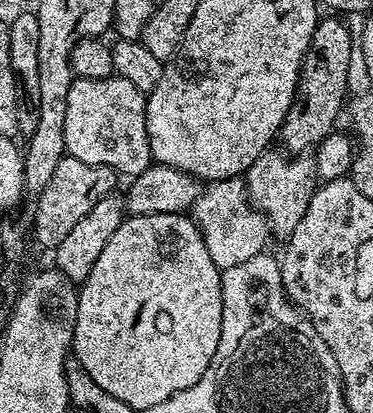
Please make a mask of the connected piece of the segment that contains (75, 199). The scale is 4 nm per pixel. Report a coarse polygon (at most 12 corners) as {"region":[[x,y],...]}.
{"region":[[68,155],[36,194],[31,237],[56,251],[118,188],[111,167]]}

